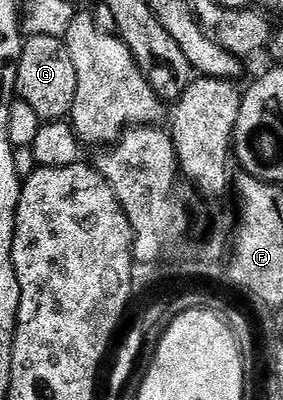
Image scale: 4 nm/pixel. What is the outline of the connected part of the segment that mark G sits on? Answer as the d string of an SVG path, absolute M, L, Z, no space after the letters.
M34 36L27 39L20 47L20 60L16 63L16 89L19 101L30 104L34 112L38 112L41 123L58 122L67 119L72 113L74 92L78 92L78 76L74 73L74 60L70 60L70 52L63 38L54 36Z

